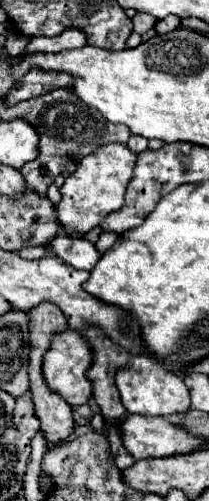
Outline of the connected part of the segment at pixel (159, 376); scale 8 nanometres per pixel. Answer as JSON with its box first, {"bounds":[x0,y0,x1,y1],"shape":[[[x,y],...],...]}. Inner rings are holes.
{"bounds":[115,355,189,415],"shape":[[[131,355],[129,369],[121,369],[115,377],[115,385],[121,393],[121,401],[129,413],[139,415],[173,415],[189,411],[189,391],[181,377],[165,371],[159,363],[151,361],[147,355]]]}

